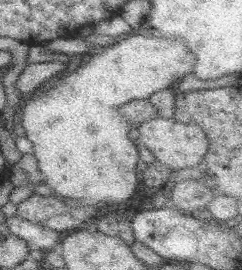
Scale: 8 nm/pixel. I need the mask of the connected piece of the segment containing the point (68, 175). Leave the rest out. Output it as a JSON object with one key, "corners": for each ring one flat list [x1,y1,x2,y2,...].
{"corners":[[131,33,119,37,113,44,93,51,90,61,60,77,56,87,27,102,22,101,20,118,25,138,30,141,31,154,36,158,43,184,51,188,52,195,94,205,122,203,130,199,140,183,140,177,136,176,135,170,138,150,128,139,128,130,132,122,123,118,117,112,117,108,136,99,147,99,154,92,168,88,172,82,192,72,195,61,195,56,182,40,164,40]]}

